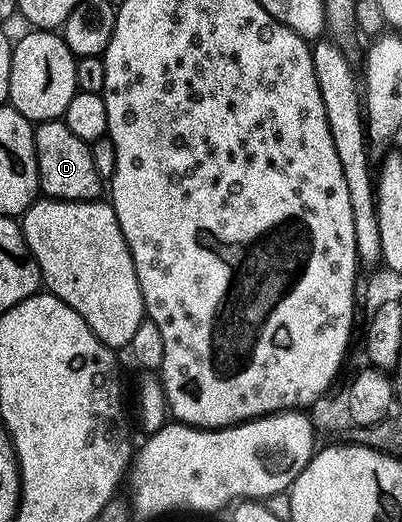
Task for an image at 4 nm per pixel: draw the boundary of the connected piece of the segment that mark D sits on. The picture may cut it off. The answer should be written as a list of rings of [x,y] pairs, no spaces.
[[[49,120],[35,127],[34,146],[37,158],[39,186],[44,197],[52,200],[89,201],[102,193],[103,178],[97,174],[90,145],[87,145],[61,120]]]

